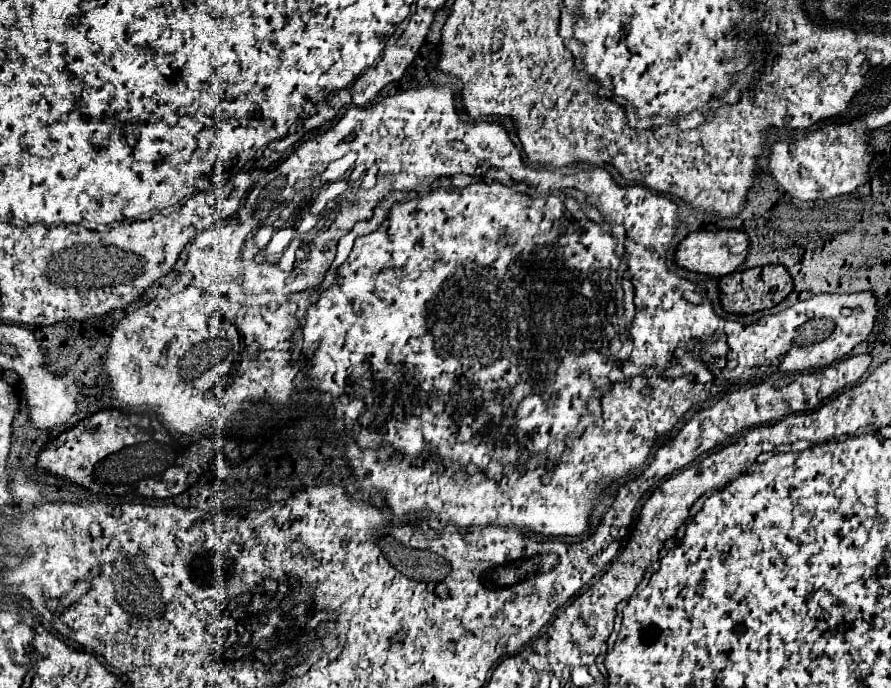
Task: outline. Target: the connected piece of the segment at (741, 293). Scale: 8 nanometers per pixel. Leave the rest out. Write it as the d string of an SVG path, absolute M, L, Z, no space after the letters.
M762 266L752 270L736 270L718 282L720 288L720 306L732 314L752 314L758 310L766 310L782 302L792 290L792 278L788 276L784 266Z

